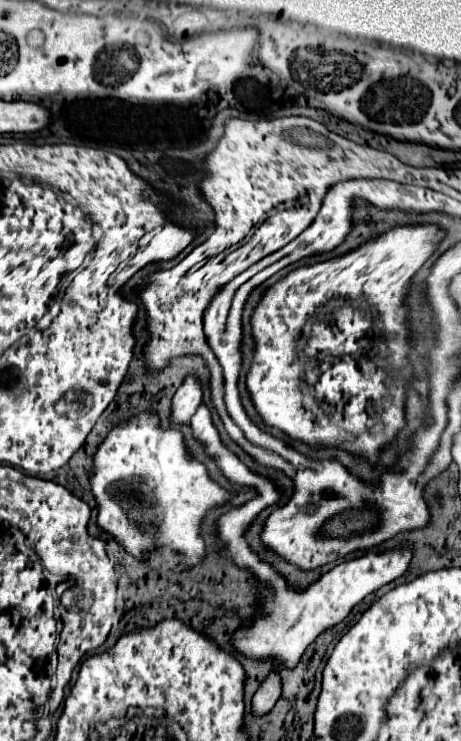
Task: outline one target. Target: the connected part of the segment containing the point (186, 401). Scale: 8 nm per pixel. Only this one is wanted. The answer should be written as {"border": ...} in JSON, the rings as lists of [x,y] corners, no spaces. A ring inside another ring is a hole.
{"border":[[[186,377],[182,387],[172,397],[170,421],[178,425],[190,425],[190,419],[200,407],[200,403],[202,403],[202,391],[198,381],[194,377]]]}

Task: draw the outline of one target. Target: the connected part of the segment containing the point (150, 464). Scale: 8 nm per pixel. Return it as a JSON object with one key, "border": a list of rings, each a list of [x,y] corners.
{"border":[[[142,413],[140,419],[112,429],[94,455],[92,493],[98,501],[98,525],[112,533],[126,551],[142,559],[144,549],[172,545],[184,555],[184,565],[204,557],[198,527],[206,511],[222,505],[230,495],[206,473],[206,467],[186,455],[178,429],[160,429],[158,417]]]}

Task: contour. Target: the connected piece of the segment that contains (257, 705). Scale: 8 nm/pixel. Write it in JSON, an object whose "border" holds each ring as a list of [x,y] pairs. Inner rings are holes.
{"border":[[[274,669],[274,673],[262,683],[262,687],[256,691],[256,695],[252,699],[252,715],[254,717],[262,717],[262,715],[270,713],[280,697],[280,677],[276,671],[278,669]]]}

